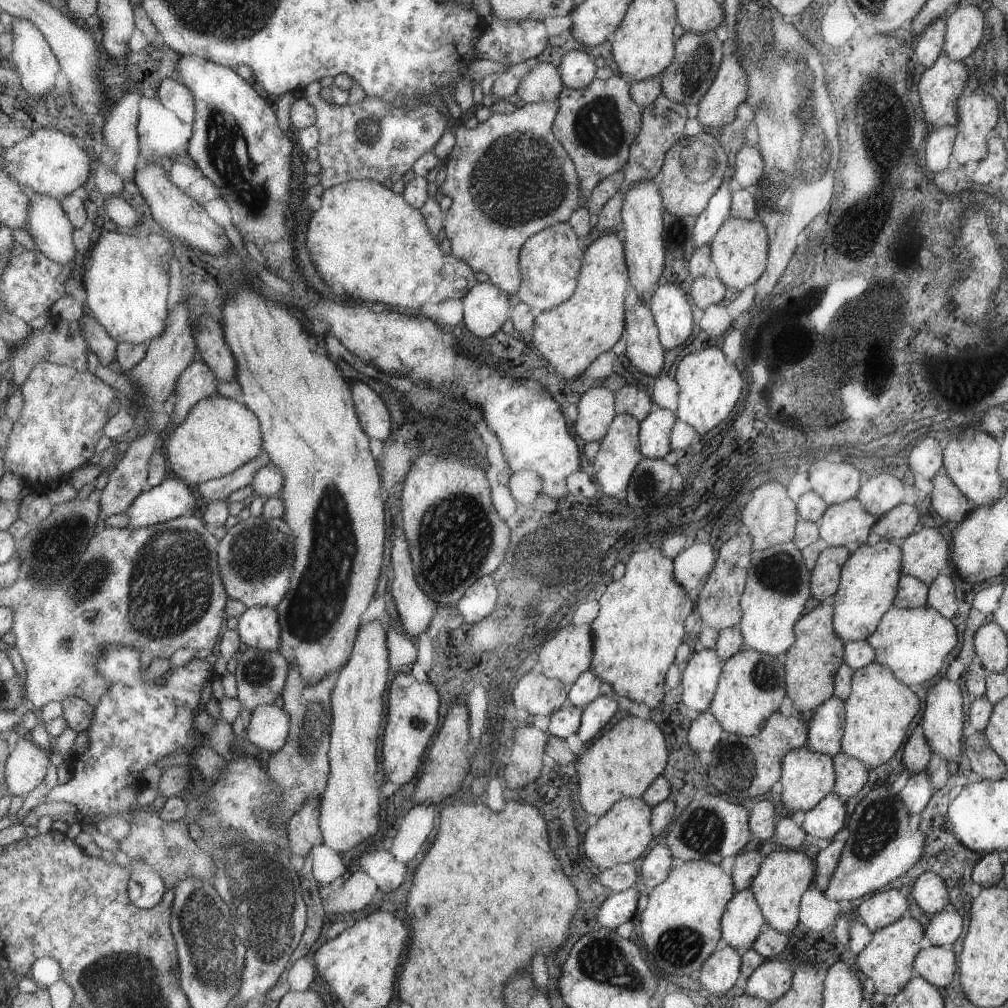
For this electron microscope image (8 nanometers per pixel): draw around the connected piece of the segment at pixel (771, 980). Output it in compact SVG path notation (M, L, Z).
M775 960L763 962L747 978L743 996L753 996L773 1004L789 990L793 968L795 968L793 962L775 962Z

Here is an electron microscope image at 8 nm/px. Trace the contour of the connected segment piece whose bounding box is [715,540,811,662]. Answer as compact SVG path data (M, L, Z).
M793 540L767 548L763 552L751 552L751 564L747 568L745 590L739 604L741 622L735 628L727 628L721 632L715 648L723 662L735 656L741 648L777 658L777 654L787 652L795 644L795 624L801 618L811 588L811 578L805 568L807 566L801 550Z

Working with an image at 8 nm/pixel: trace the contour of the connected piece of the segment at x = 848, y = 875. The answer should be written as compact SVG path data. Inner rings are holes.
M927 768L909 776L909 782L899 794L893 796L889 794L891 786L879 784L875 786L875 790L869 790L851 812L849 824L845 828L849 832L849 838L843 844L839 866L829 880L825 892L827 900L849 902L865 894L871 894L881 886L887 886L895 878L903 876L921 858L921 850L925 850L923 846L927 842L927 836L919 828L911 830L909 818L911 814L923 812L927 808L927 802L935 794L935 788L927 774Z

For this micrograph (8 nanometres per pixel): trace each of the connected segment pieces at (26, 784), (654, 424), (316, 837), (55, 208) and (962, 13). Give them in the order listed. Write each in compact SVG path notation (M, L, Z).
M19 738L19 744L11 750L7 762L7 784L13 796L27 798L35 788L39 788L51 766L51 754L41 748L35 740Z
M655 408L655 412L641 422L641 452L645 458L663 460L671 454L671 430L679 422L677 412Z
M311 798L309 804L293 816L287 826L289 850L293 856L305 858L317 846L325 844L325 834L321 830L321 798Z
M37 194L31 208L29 234L39 252L49 256L53 262L71 266L77 258L75 226L69 220L61 200Z
M959 6L945 20L943 52L953 62L963 62L983 40L983 16L975 6Z

